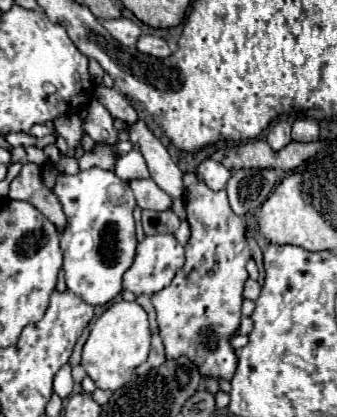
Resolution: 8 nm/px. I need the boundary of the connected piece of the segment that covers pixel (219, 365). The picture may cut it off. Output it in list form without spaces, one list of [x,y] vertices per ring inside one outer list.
[[[186,174],[184,184],[188,188],[184,202],[188,210],[188,224],[192,230],[192,236],[186,244],[186,264],[178,270],[172,284],[152,296],[152,304],[158,314],[158,326],[160,336],[166,348],[166,358],[178,358],[186,354],[198,368],[200,374],[210,374],[216,378],[230,380],[236,370],[236,356],[230,346],[230,338],[234,336],[234,330],[240,324],[240,306],[242,306],[242,288],[248,278],[246,262],[252,258],[250,248],[244,236],[244,224],[242,220],[232,212],[228,206],[226,192],[214,192],[210,190],[202,180],[198,180],[196,174]]]

